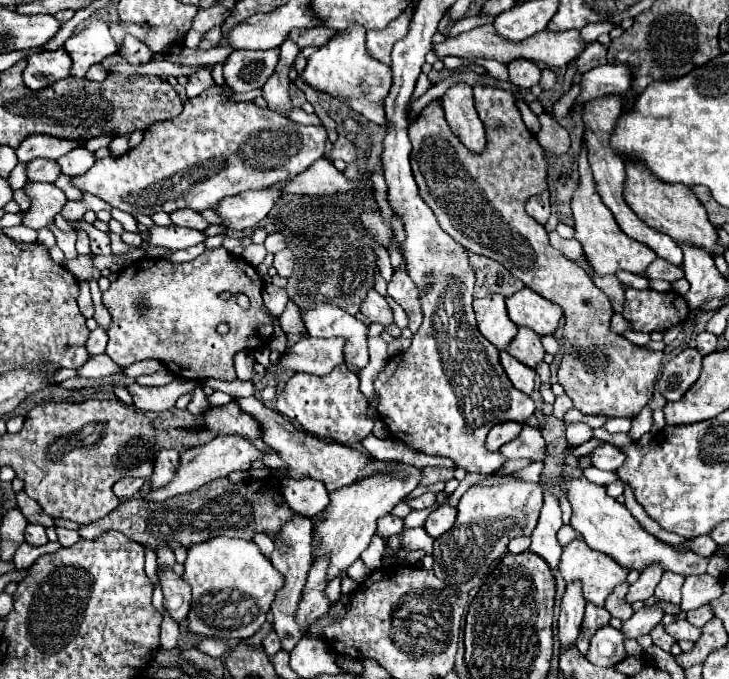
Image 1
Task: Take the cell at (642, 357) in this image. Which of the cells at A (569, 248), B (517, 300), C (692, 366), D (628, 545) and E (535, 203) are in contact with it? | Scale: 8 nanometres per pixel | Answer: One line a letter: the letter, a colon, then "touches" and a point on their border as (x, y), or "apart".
A: touches (559, 250)
B: touches (546, 298)
C: touches (658, 375)
D: apart
E: touches (528, 213)

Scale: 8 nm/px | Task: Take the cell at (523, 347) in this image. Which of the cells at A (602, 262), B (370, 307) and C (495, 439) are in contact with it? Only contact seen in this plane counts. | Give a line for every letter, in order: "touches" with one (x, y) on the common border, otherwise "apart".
A: apart
B: apart
C: apart

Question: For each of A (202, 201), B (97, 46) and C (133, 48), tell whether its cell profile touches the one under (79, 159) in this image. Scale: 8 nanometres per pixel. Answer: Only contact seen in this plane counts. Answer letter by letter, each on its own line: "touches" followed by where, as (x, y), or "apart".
A: touches (85, 172)
B: apart
C: apart

